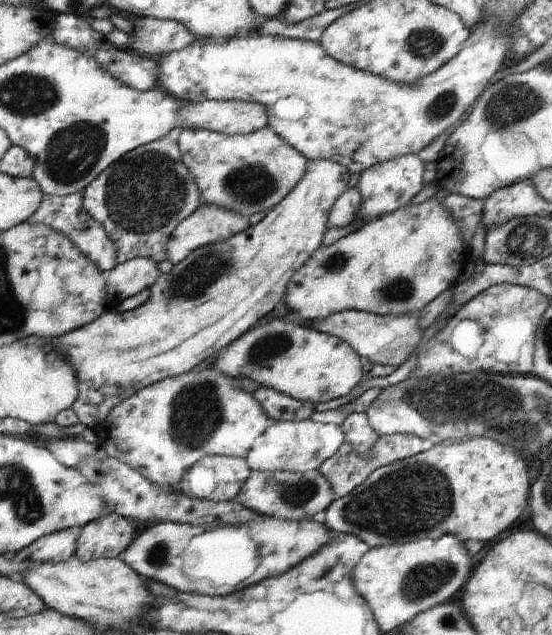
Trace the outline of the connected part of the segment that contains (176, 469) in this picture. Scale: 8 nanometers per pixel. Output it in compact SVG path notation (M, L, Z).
M205 368L152 383L119 403L94 430L109 458L133 467L155 485L175 487L185 471L203 457L247 457L257 437L274 424L253 397L235 385L236 379Z

